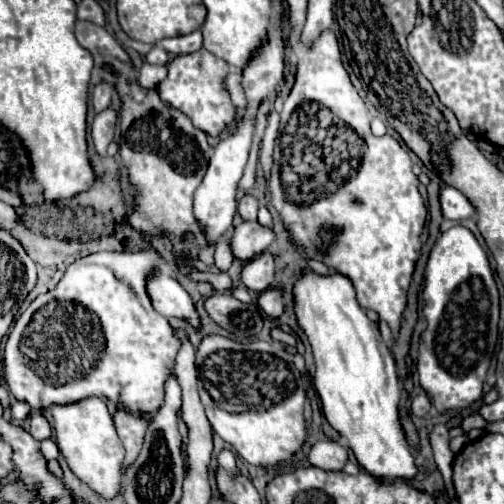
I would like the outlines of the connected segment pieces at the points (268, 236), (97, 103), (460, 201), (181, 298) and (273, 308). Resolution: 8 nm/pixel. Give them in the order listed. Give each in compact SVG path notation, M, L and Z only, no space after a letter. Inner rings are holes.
M242 222L240 226L234 228L232 254L240 260L250 260L262 254L272 240L274 234L270 226L262 226L258 222Z
M98 84L92 92L92 106L96 112L104 112L110 106L110 98L112 98L112 88L108 84Z
M440 186L440 206L444 218L448 220L462 220L474 216L474 206L466 200L460 190L452 186Z
M156 268L154 272L150 272L148 282L146 282L146 292L148 292L156 312L160 312L166 318L170 318L170 316L182 318L192 328L200 328L198 312L188 296L188 292L162 268Z
M270 288L270 290L266 290L266 292L260 294L258 304L260 304L260 308L262 308L268 316L278 318L278 316L282 314L282 310L284 310L284 304L282 304L282 292L276 290L276 288Z

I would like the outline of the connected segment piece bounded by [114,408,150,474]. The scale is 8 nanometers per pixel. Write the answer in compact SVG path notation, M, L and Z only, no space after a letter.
M118 408L114 414L114 426L116 426L118 438L122 440L122 444L126 448L126 458L124 458L124 466L122 466L122 474L126 474L126 468L130 468L130 464L134 464L134 460L138 458L138 454L142 450L142 440L144 440L146 428L150 426L150 420L144 418L142 414L132 414L124 408Z

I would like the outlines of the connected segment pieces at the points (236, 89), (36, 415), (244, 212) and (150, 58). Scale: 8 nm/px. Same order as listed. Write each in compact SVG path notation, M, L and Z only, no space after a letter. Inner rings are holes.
M230 70L226 74L226 80L224 80L224 88L226 92L230 94L230 100L232 104L242 110L246 106L246 100L244 100L244 92L242 92L242 86L240 86L240 70Z
M30 412L30 434L32 434L36 440L50 438L52 428L50 428L48 420L42 416L42 412Z
M242 196L238 202L238 214L244 220L256 220L256 212L258 212L258 200L254 196Z
M154 46L154 48L146 54L146 62L166 66L166 64L168 64L168 54L166 54L166 50L162 50L160 46Z

